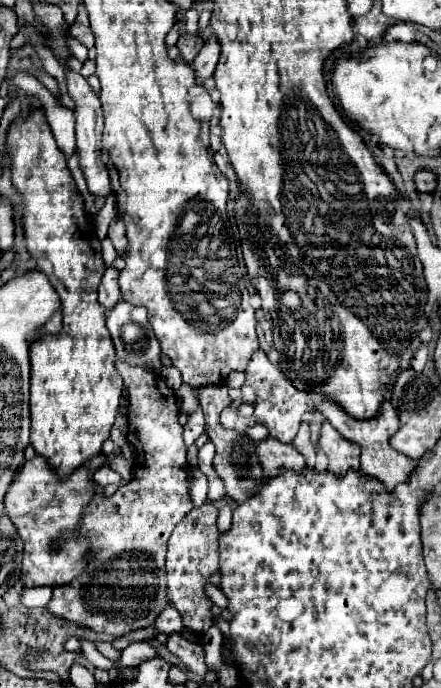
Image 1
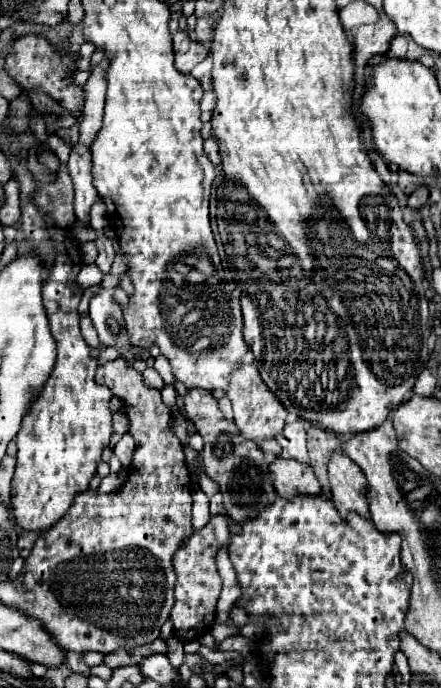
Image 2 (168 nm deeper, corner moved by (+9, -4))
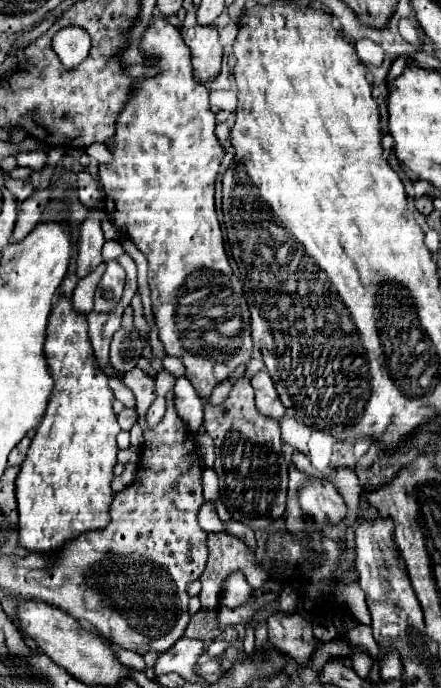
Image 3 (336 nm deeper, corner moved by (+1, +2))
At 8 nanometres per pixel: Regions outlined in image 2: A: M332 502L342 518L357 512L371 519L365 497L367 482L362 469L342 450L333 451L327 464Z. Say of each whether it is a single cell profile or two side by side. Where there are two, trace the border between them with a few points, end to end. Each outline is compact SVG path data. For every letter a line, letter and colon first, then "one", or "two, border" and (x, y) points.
A: one

